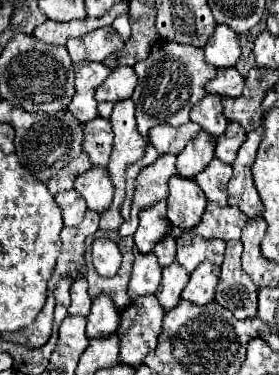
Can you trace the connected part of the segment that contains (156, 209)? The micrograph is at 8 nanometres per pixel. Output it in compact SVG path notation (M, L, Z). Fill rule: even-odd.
M161 200L153 208L139 214L139 228L135 232L135 246L141 254L153 252L153 248L161 240L161 236L169 234L171 224L169 224L165 212L167 212L167 204L165 204L165 200Z

